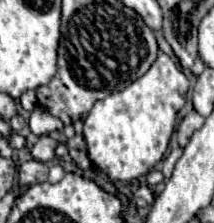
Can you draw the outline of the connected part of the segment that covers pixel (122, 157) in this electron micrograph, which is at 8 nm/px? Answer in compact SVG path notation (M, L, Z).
M159 52L159 58L155 60L155 64L149 68L147 74L143 74L139 80L135 80L131 86L127 86L121 92L115 92L99 102L95 102L95 106L91 108L91 112L85 118L85 128L83 128L83 136L87 142L87 152L89 152L89 160L101 170L105 172L113 182L121 180L121 182L129 182L135 180L139 176L149 174L163 158L167 146L169 146L169 138L175 130L175 120L177 120L177 106L185 104L185 96L189 90L189 80L187 76L175 66L175 62Z

